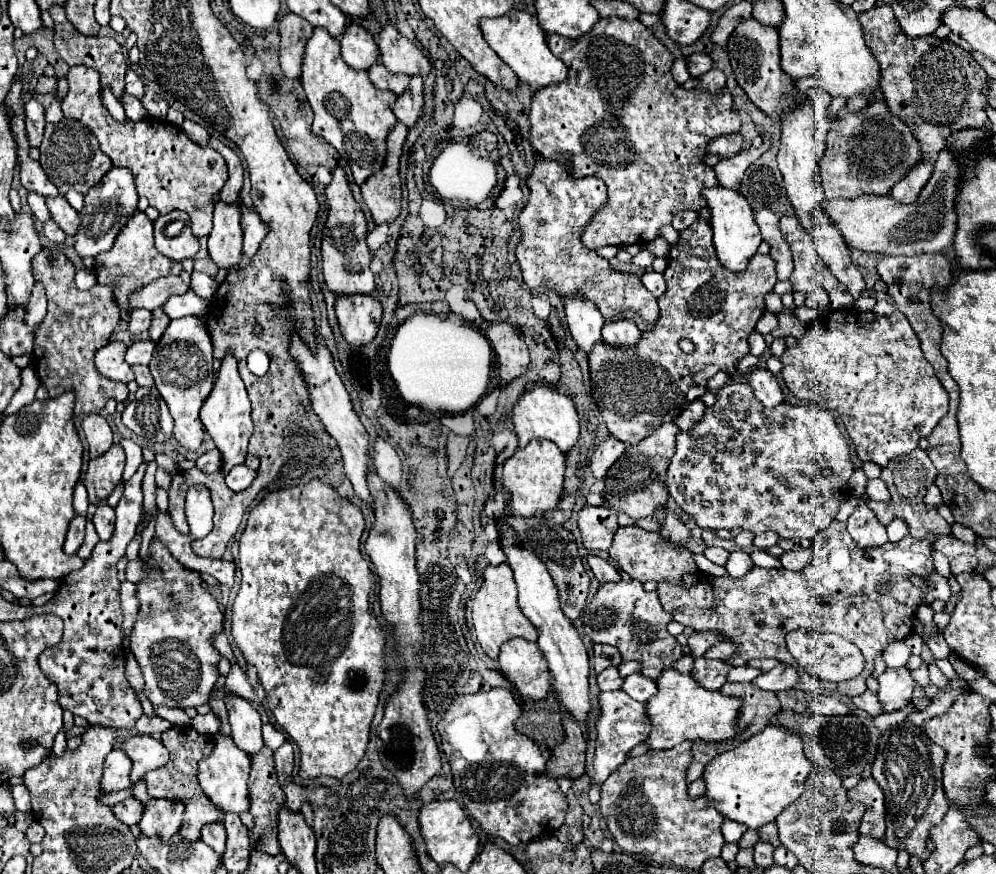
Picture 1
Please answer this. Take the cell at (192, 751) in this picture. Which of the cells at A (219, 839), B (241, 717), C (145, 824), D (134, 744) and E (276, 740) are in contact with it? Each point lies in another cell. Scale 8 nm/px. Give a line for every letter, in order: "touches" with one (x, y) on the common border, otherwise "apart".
A: touches (205, 825)
B: apart
C: touches (169, 800)
D: touches (165, 763)
E: apart

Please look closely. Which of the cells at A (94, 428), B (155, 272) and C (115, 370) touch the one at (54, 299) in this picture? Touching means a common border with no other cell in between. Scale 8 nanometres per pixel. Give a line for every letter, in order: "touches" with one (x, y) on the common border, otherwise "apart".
A: touches (92, 413)
B: touches (111, 289)
C: touches (103, 374)

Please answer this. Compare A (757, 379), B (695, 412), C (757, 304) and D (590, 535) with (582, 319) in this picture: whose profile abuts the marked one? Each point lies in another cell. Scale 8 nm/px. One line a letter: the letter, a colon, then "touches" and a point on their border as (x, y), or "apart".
A: apart
B: apart
C: touches (593, 345)
D: apart

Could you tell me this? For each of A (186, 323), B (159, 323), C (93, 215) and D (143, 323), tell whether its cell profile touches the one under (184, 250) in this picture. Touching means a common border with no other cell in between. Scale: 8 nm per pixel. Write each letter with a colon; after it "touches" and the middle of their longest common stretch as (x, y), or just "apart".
A: apart
B: apart
C: apart
D: apart

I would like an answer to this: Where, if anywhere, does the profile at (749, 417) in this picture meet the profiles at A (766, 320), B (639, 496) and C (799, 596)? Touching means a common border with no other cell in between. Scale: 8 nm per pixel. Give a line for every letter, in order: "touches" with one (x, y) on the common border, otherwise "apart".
A: apart
B: touches (668, 464)
C: touches (823, 529)

